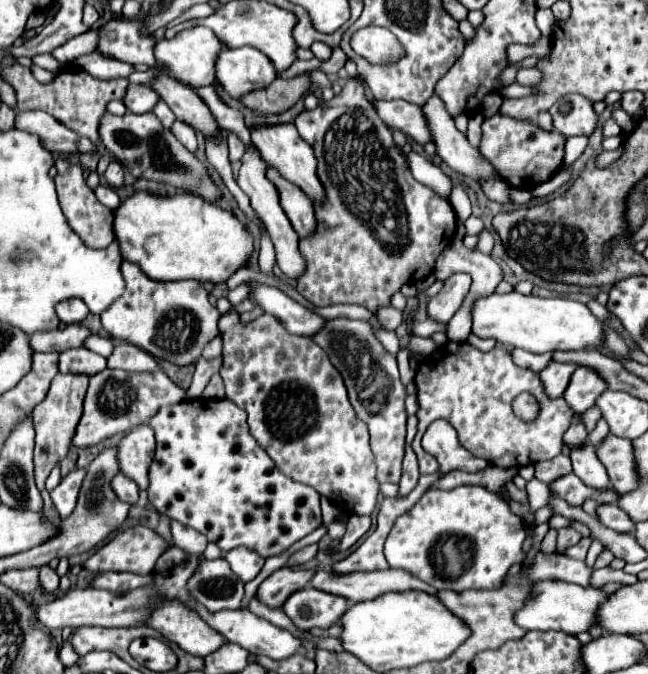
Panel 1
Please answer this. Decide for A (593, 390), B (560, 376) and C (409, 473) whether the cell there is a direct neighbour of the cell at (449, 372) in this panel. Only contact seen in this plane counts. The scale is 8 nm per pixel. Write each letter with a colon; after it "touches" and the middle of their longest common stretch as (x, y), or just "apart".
A: touches (567, 404)
B: touches (543, 389)
C: touches (416, 458)

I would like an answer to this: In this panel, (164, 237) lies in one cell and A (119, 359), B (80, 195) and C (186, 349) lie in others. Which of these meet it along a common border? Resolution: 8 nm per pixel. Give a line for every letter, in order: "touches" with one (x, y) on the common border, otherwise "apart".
A: apart
B: touches (112, 226)
C: touches (156, 279)

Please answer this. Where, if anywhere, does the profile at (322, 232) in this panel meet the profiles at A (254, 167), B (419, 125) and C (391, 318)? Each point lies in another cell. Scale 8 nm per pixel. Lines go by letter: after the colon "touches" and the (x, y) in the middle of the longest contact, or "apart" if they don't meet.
A: touches (302, 260)
B: touches (379, 115)
C: touches (383, 308)

